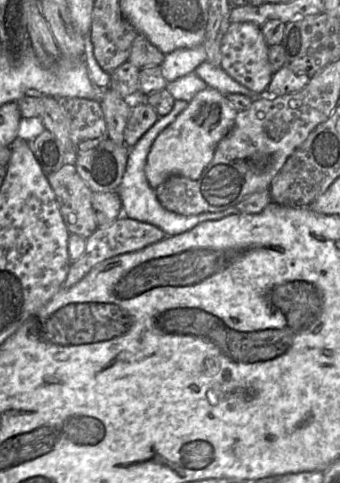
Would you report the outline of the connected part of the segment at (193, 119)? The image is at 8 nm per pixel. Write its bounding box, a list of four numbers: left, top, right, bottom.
[145,86,237,189]

